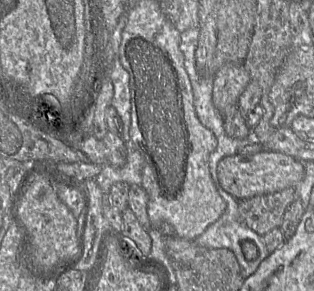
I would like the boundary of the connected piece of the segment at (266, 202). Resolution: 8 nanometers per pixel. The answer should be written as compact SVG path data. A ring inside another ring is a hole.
M294 187L278 192L257 195L238 200L241 221L259 235L263 236L274 228L279 228L287 207L298 199Z

